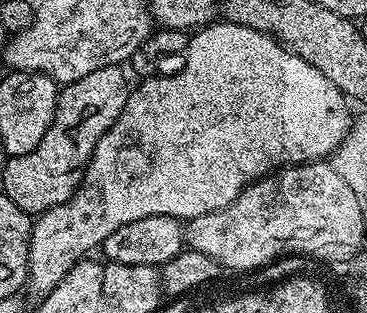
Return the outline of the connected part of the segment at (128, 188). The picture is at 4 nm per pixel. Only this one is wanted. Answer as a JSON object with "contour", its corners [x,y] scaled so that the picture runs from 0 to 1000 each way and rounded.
{"contour":[[[594,61],[580,77],[561,80],[556,93],[534,96],[512,121],[499,192],[504,192],[504,211],[485,233],[460,233],[452,246],[420,240],[392,249],[381,262],[384,275],[376,284],[371,275],[354,294],[346,342],[335,342],[324,380],[281,431],[281,444],[270,444],[253,502],[243,511],[243,530],[232,540],[232,565],[199,633],[161,661],[139,661],[90,706],[79,767],[79,882],[74,888],[74,923],[84,933],[101,936],[98,942],[136,936],[183,879],[183,866],[193,866],[202,840],[251,812],[243,805],[281,780],[292,751],[302,751],[302,738],[335,725],[335,712],[368,712],[368,700],[401,700],[433,687],[512,700],[583,681],[629,652],[676,591],[711,575],[714,565],[730,565],[736,553],[752,553],[757,540],[790,527],[828,527],[837,514],[905,505],[924,457],[940,447],[956,383],[956,358],[951,361],[956,335],[940,300],[924,291],[924,278],[913,278],[913,265],[902,265],[902,252],[891,252],[891,240],[880,240],[880,227],[869,227],[869,214],[847,214],[837,188],[820,188],[779,144],[763,144],[736,105],[695,99],[651,73]]]}

